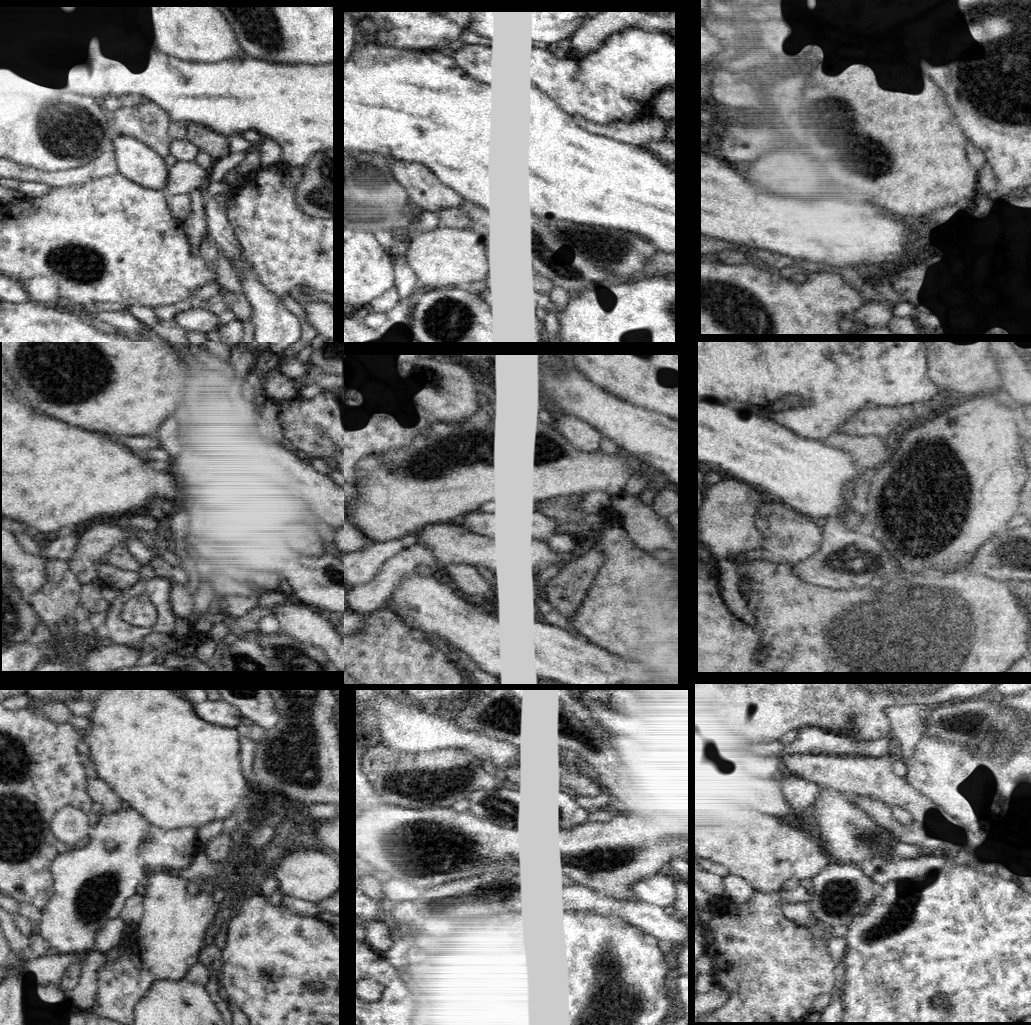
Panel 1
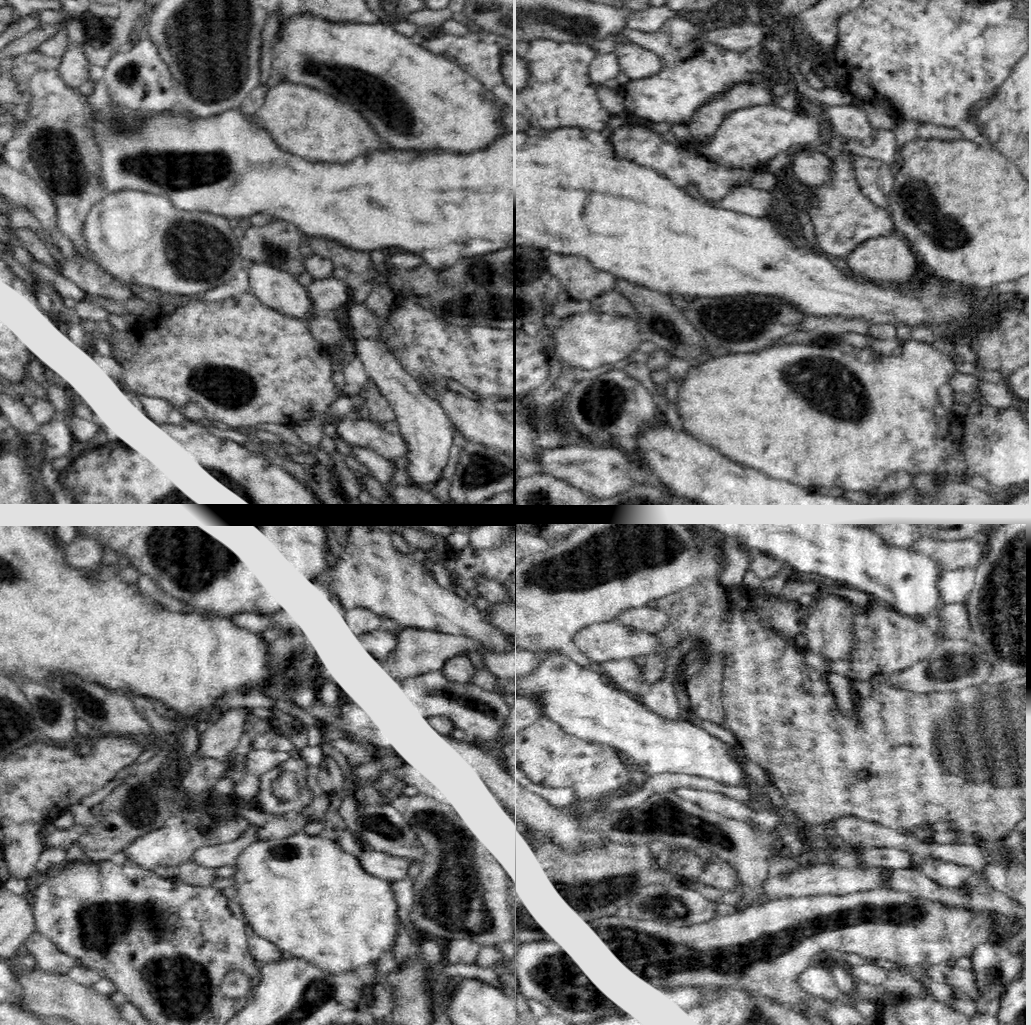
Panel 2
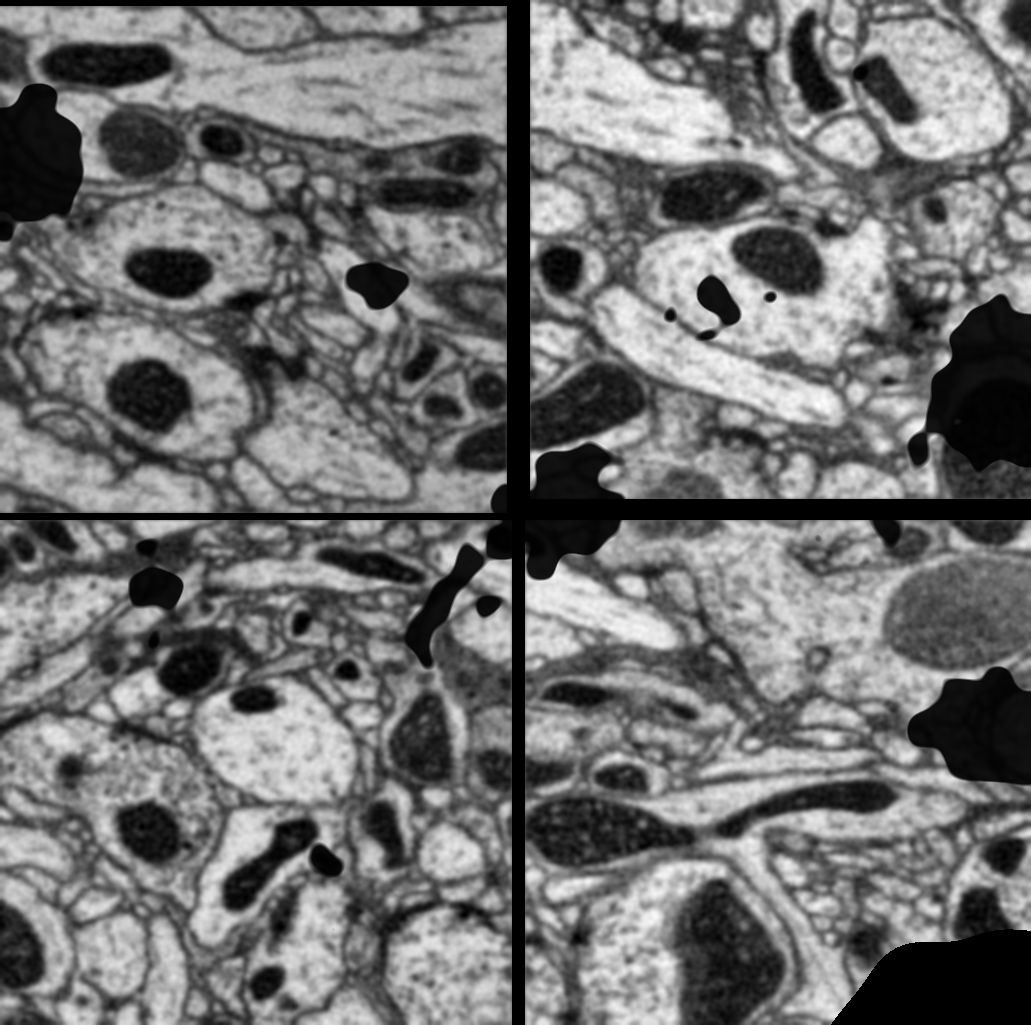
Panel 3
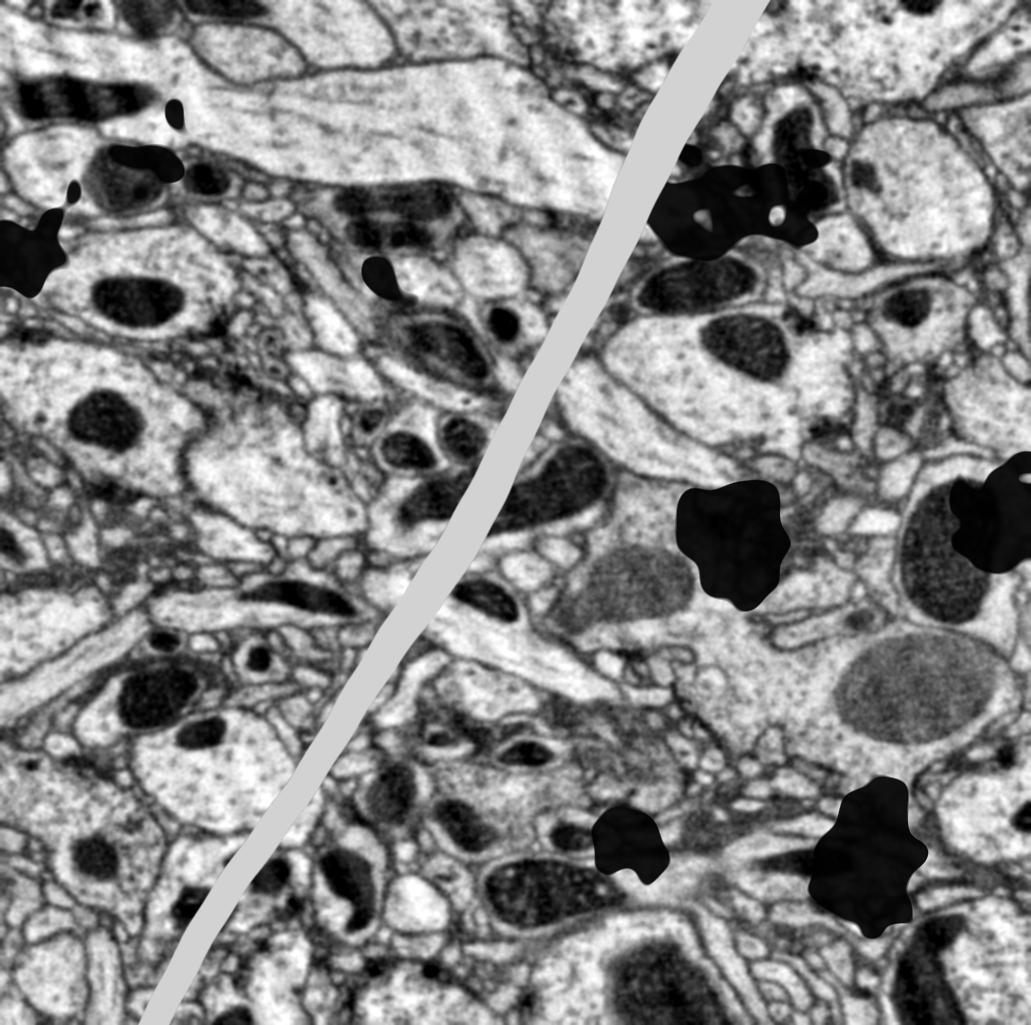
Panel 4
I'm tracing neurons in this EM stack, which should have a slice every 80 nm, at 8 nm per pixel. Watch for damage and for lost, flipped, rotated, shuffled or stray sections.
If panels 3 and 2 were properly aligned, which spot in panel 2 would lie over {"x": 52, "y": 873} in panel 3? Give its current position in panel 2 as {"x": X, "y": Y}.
{"x": 82, "y": 1022}

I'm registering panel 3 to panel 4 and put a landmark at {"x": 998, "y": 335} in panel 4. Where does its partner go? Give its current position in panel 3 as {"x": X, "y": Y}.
{"x": 1021, "y": 233}

